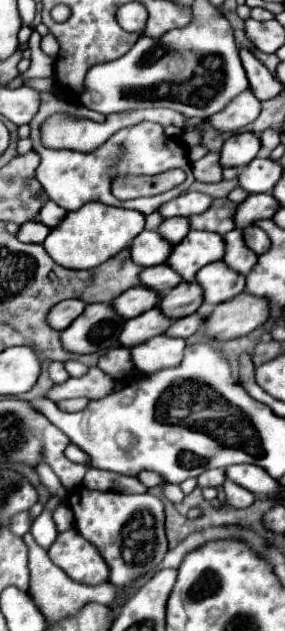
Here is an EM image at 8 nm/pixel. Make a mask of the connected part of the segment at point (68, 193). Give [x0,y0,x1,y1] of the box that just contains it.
[29,92,193,216]

